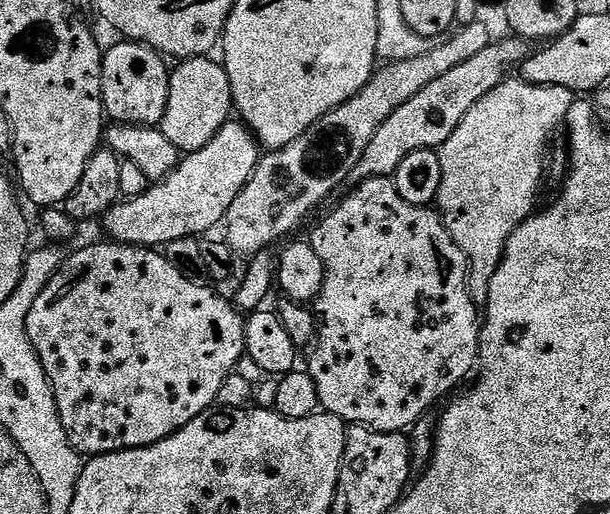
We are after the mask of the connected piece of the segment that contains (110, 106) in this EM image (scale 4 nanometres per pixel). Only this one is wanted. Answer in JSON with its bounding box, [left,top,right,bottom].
[102,40,171,126]

